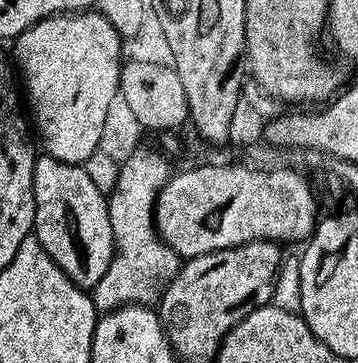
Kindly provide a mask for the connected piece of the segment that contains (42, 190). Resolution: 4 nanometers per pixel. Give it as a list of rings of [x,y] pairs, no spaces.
[[[49,153],[36,157],[33,192],[34,237],[38,238],[48,256],[59,265],[61,272],[73,280],[73,284],[91,292],[105,272],[109,271],[110,262],[116,255],[107,207],[108,195],[97,190],[82,165],[62,162]]]

